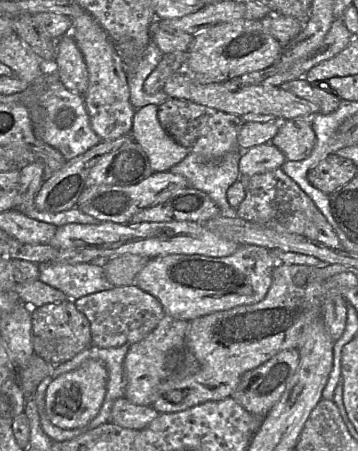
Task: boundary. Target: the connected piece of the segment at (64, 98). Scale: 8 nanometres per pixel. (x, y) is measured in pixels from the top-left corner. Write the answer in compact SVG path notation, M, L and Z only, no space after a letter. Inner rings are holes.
M54 79L40 94L43 124L37 137L44 143L59 150L66 160L71 160L102 142L101 138L92 129L85 102L78 95Z

